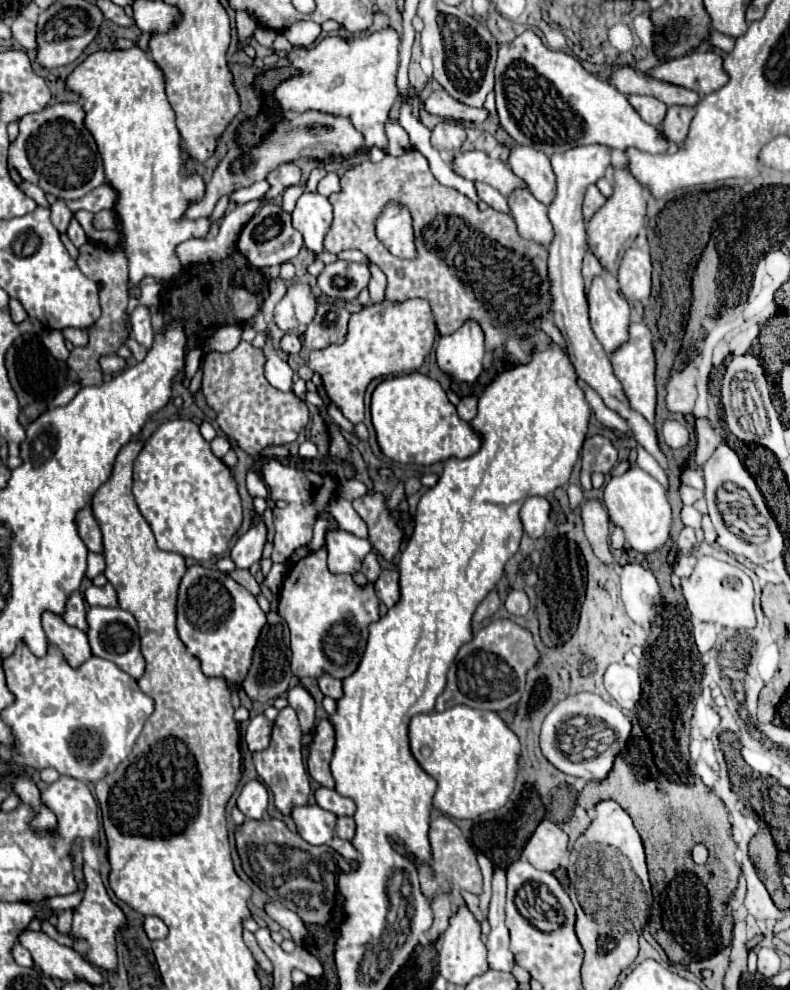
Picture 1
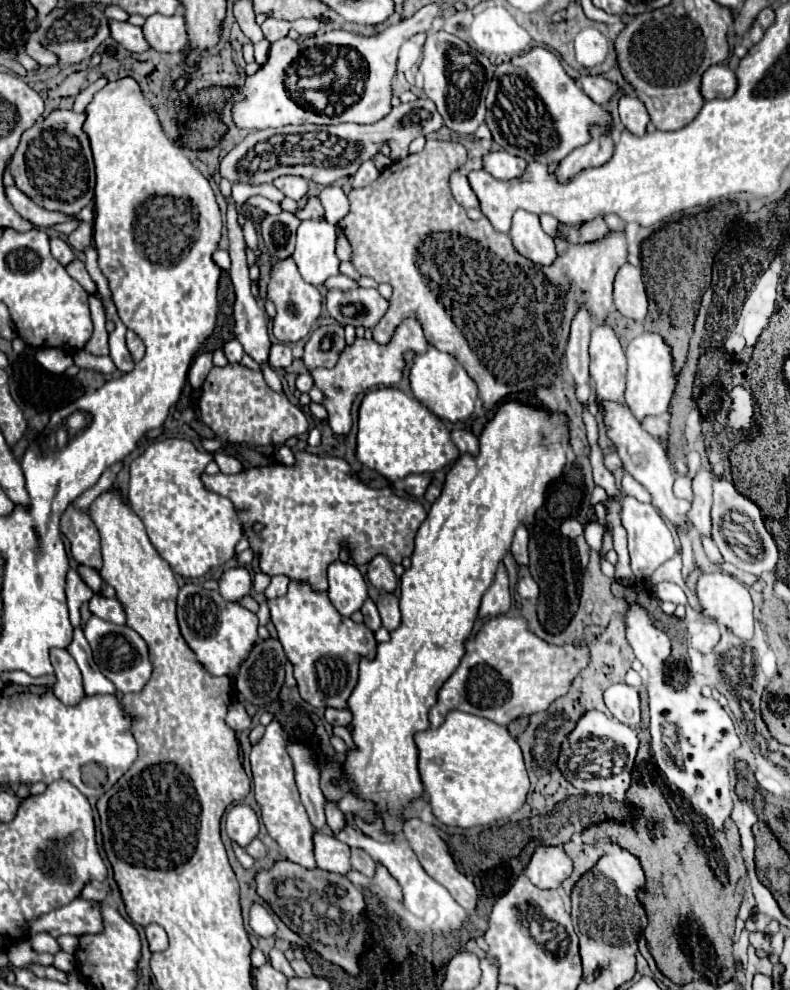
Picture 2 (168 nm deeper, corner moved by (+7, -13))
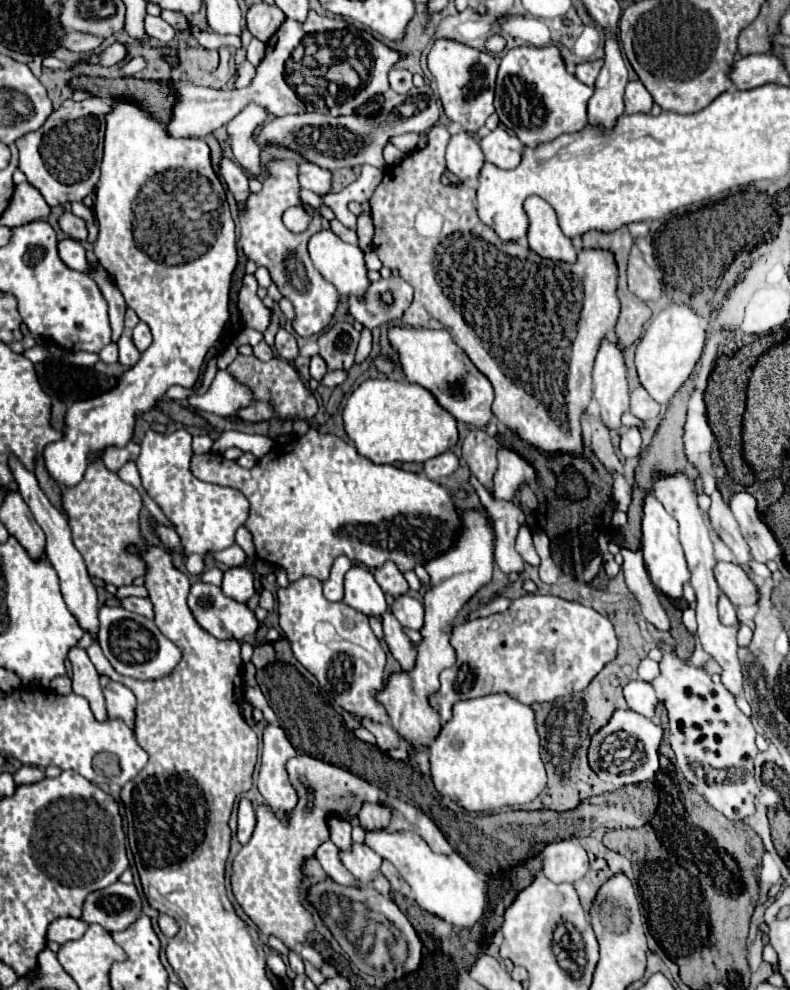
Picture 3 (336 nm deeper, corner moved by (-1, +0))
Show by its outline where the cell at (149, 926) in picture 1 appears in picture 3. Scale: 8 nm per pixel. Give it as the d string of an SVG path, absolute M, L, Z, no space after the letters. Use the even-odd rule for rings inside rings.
M160 915L158 925L166 937L174 937L178 933L178 923L170 915Z

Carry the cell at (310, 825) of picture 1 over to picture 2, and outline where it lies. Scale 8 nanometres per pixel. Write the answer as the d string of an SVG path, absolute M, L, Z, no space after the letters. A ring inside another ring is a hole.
M314 832L314 858L318 868L328 872L346 874L352 866L348 862L348 846L338 838L322 832Z

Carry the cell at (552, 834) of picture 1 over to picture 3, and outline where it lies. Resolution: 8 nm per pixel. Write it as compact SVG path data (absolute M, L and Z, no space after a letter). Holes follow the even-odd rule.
M576 837L546 845L542 861L544 875L554 883L574 883L588 871L588 855Z

